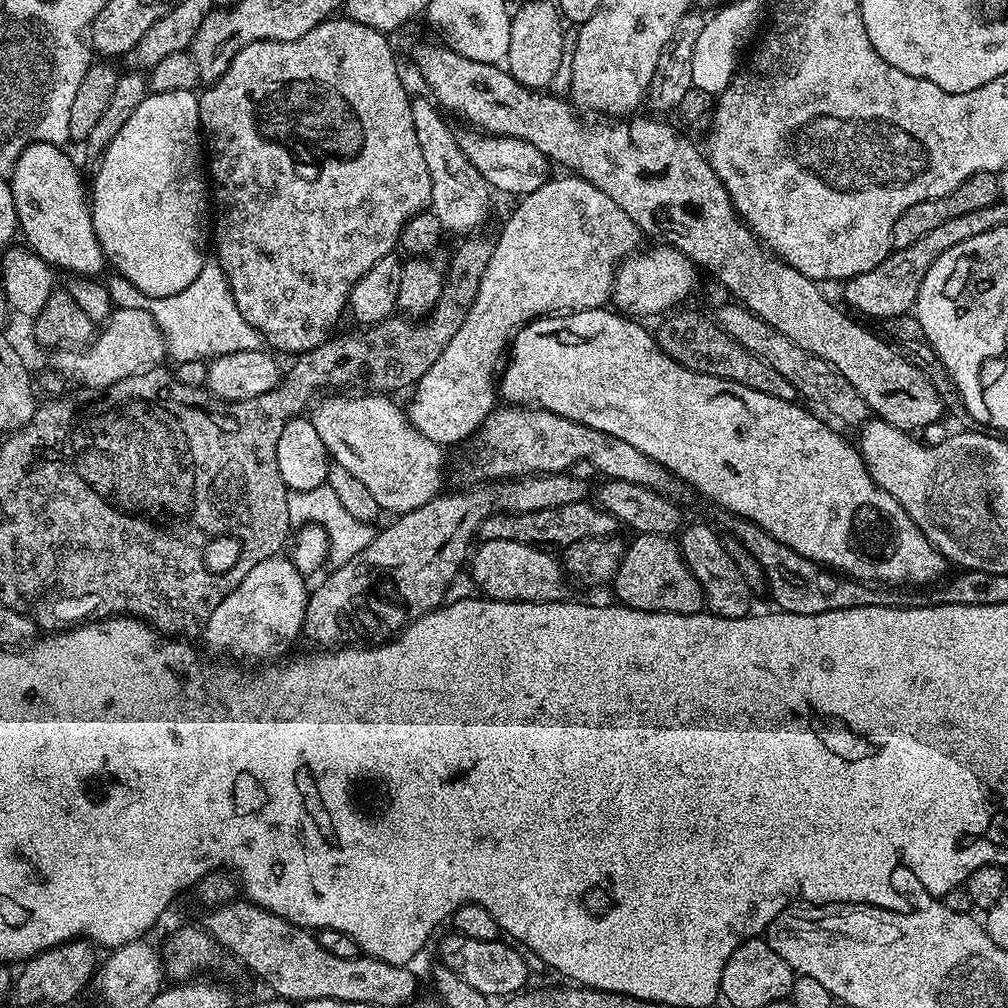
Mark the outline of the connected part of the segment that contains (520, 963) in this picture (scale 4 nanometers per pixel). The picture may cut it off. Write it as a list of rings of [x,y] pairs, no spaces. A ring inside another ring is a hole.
[[[449,934],[440,940],[440,960],[443,967],[454,970],[462,982],[474,986],[482,995],[495,998],[507,998],[516,995],[525,987],[528,980],[528,964],[524,961],[525,953],[519,947],[497,938],[490,942],[478,942],[478,938],[466,938]]]

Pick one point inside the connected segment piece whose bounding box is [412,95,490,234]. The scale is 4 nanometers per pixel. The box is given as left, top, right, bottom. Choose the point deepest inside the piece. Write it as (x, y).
(459, 194)

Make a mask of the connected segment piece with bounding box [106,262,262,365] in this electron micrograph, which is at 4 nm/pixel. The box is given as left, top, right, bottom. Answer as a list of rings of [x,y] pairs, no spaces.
[[[206,262],[202,270],[198,270],[198,278],[194,278],[186,290],[178,290],[178,294],[169,296],[142,294],[142,290],[138,290],[125,276],[119,274],[107,278],[106,285],[116,308],[146,310],[146,314],[154,318],[158,330],[164,335],[167,355],[173,356],[177,365],[195,360],[204,362],[235,352],[254,352],[261,347],[260,333],[254,330],[254,326],[250,326],[250,322],[246,322],[246,318],[242,318],[242,314],[238,314],[234,294],[218,263]]]

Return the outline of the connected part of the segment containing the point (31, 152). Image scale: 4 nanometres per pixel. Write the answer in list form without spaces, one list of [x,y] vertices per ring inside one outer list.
[[[28,144],[26,150],[16,159],[16,167],[10,173],[10,183],[14,194],[14,206],[19,231],[22,233],[23,243],[46,263],[56,270],[65,268],[66,273],[77,277],[99,277],[100,271],[106,268],[104,251],[96,237],[92,225],[92,210],[90,196],[86,191],[86,184],[80,181],[80,172],[76,164],[64,153],[65,149],[58,144]]]

